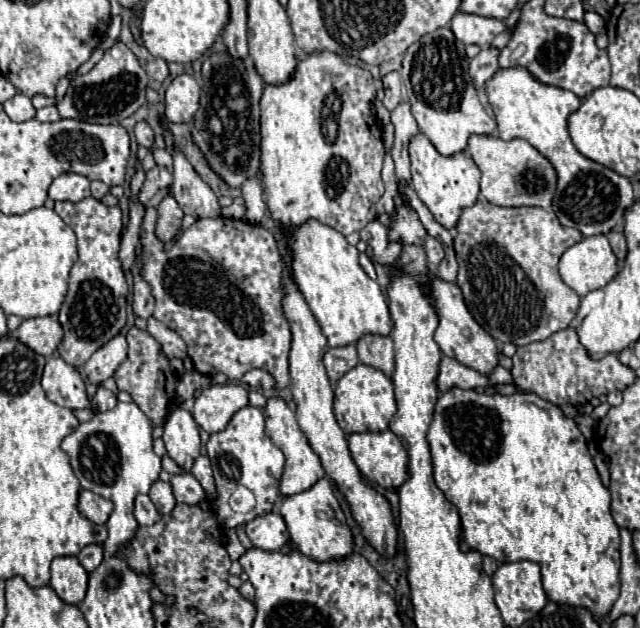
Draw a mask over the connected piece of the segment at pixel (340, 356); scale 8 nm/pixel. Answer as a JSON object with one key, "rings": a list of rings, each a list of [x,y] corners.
{"rings":[[[339,346],[339,348],[329,348],[323,356],[323,364],[327,368],[327,376],[331,380],[331,386],[337,386],[337,380],[349,372],[349,368],[355,368],[359,364],[357,350],[355,346]]]}

